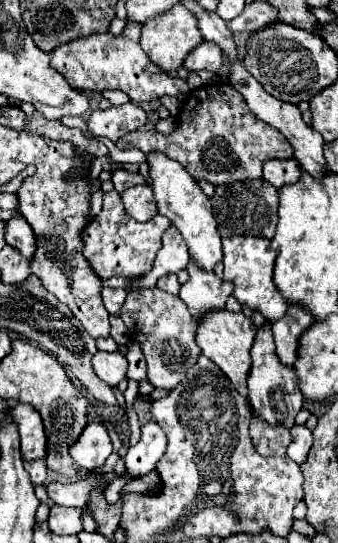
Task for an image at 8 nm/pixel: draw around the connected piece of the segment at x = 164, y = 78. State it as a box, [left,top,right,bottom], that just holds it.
[50,21,190,103]

